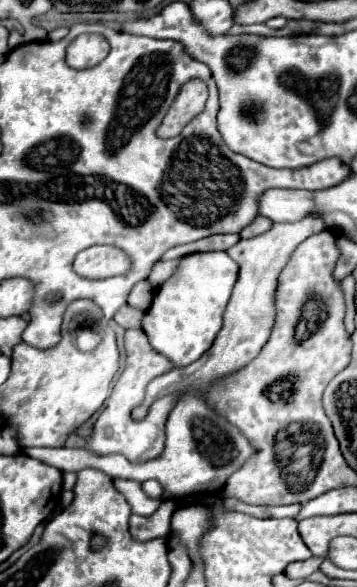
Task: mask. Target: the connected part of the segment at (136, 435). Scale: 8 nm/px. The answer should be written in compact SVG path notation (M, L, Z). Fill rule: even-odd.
M128 329L124 334L124 344L127 351L126 366L120 374L118 382L112 388L110 398L106 400L106 406L100 414L100 418L94 424L92 436L88 438L88 448L96 450L98 454L124 454L132 464L142 464L152 458L156 458L162 452L165 443L165 424L168 414L172 412L172 406L176 406L178 400L172 400L172 396L164 396L156 400L150 408L146 418L134 420L132 410L142 404L145 397L147 384L158 374L172 368L172 362L156 352L142 329Z

